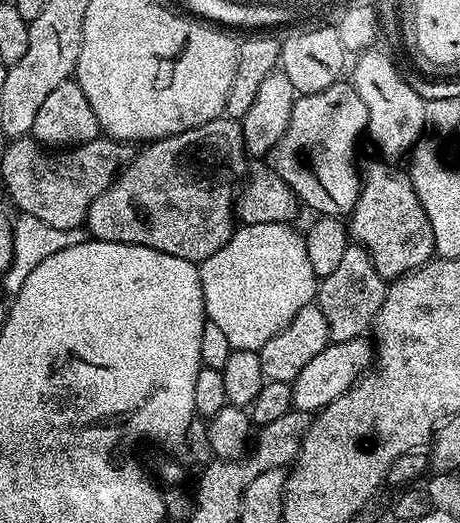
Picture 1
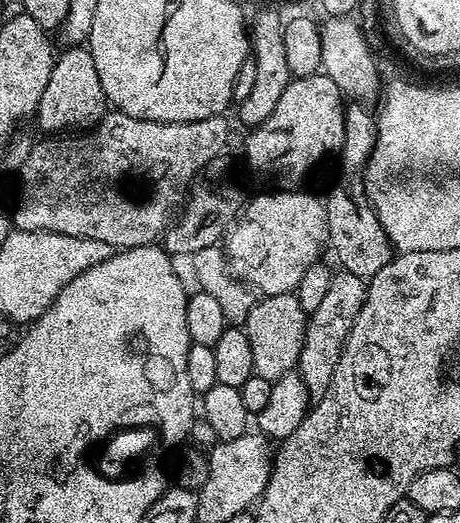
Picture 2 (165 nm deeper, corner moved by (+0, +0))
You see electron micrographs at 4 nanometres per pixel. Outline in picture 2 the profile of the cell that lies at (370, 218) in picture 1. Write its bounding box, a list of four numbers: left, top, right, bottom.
[325,102,394,280]

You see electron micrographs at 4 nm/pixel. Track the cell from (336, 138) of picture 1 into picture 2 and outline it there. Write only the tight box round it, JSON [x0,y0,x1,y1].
[244,76,346,186]

